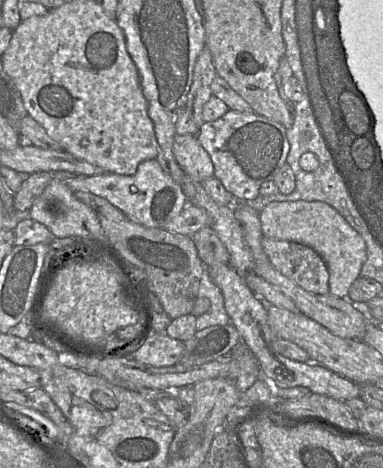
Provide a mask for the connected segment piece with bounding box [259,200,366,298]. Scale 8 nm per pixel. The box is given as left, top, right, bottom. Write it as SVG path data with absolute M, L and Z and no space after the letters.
M274 201L259 212L259 217L263 236L297 242L315 250L327 266L329 294L347 298L351 284L361 277L366 245L334 208L320 201Z

